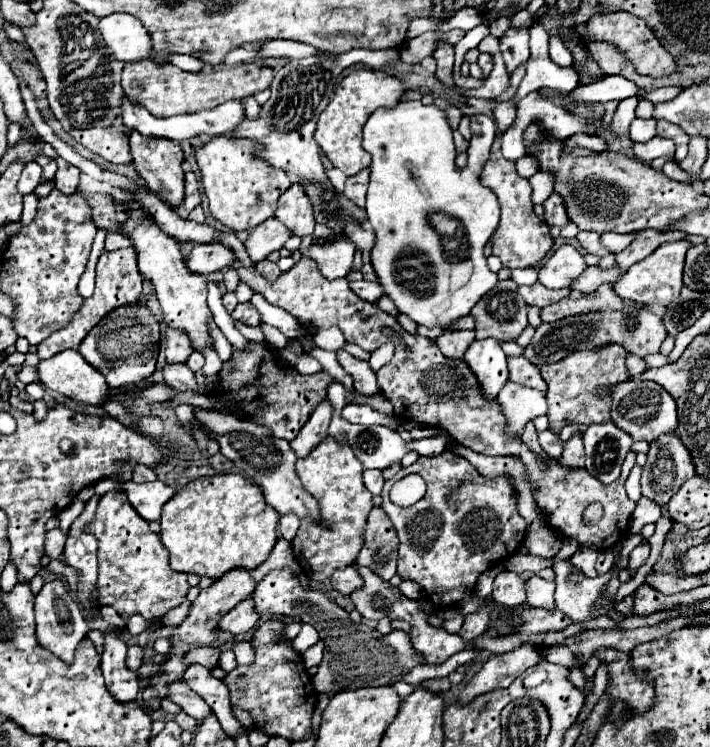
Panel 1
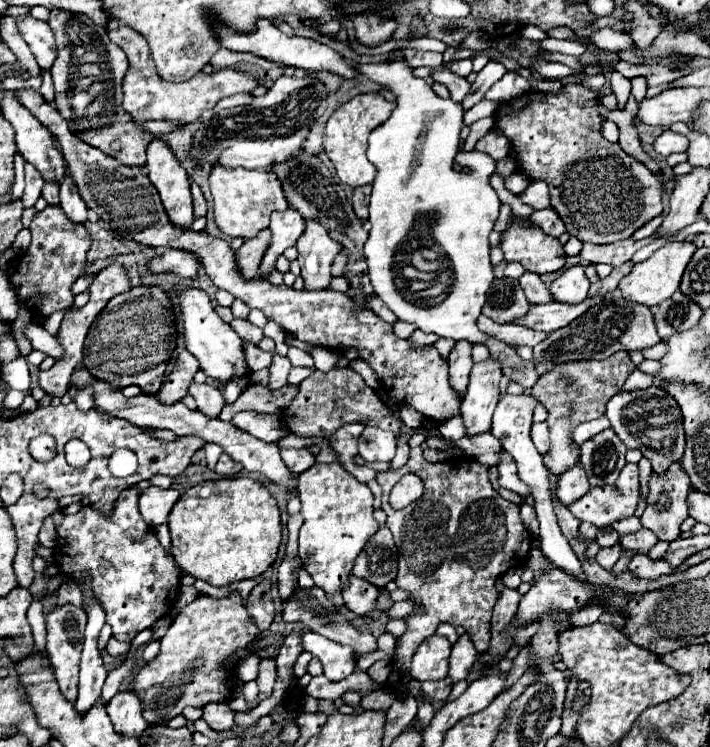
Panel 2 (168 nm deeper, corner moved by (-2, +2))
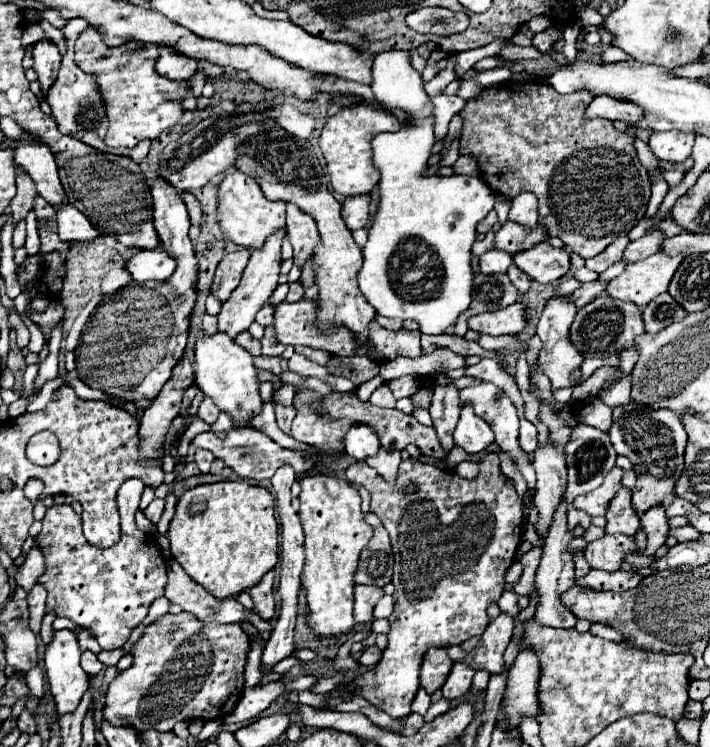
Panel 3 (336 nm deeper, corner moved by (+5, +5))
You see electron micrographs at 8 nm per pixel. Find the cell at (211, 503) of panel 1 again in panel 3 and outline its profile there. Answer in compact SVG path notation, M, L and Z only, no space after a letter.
M222 481L198 485L186 491L168 529L170 553L182 569L216 599L228 599L258 585L258 581L278 563L278 523L274 517L274 497L264 487L250 487L244 481Z

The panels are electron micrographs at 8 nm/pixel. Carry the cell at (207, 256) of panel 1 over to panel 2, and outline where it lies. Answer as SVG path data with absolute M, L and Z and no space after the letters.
M165 250L163 254L149 260L151 272L175 272L177 276L183 278L197 276L199 268L201 268L199 260L195 260L191 252L183 252L183 250Z

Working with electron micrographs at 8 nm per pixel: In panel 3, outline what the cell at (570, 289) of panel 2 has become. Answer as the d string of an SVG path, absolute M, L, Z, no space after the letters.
M554 297L554 299L548 299L544 311L540 313L538 325L536 325L536 335L544 343L540 357L538 357L538 365L540 365L542 373L550 379L552 391L578 385L578 381L572 379L572 371L580 369L584 357L578 353L578 349L570 341L570 325L574 321L574 315L576 315L576 307L568 301L568 297Z

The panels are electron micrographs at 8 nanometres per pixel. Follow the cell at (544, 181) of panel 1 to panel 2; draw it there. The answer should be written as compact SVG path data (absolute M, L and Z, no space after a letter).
M535 180L527 186L527 190L521 194L521 200L529 206L533 206L535 210L541 210L541 208L547 208L549 206L549 188L545 182L541 180Z

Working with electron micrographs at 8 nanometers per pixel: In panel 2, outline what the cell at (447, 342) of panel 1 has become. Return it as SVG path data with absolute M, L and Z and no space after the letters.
M459 340L455 344L455 348L449 354L449 380L451 386L463 396L467 390L467 382L469 382L469 372L473 366L473 358L471 358L471 348L473 344L467 340Z

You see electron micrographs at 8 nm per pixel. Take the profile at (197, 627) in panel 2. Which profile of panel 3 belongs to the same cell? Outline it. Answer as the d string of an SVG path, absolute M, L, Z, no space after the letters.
M192 613L162 615L144 629L144 635L132 645L134 663L130 669L116 675L106 691L104 719L114 727L134 727L136 731L172 731L178 721L220 719L234 711L244 691L244 665L250 651L250 637L238 623L200 623Z

